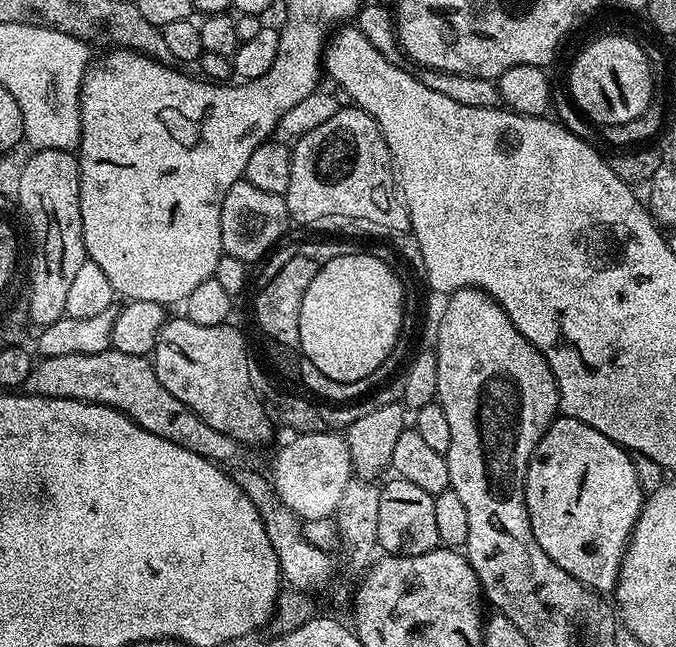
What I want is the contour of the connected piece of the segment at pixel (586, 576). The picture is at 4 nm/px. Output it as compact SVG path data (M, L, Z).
M560 414L538 442L526 470L526 510L530 518L530 530L534 530L534 538L538 538L538 546L542 546L547 557L558 562L566 574L578 578L578 582L601 594L615 593L624 552L640 512L644 509L646 488L640 485L635 462L627 448L615 444L606 438L606 434L598 434L598 430L586 426L586 422Z

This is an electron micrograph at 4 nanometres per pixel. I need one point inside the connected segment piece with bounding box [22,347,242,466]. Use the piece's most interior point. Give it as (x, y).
(128, 383)

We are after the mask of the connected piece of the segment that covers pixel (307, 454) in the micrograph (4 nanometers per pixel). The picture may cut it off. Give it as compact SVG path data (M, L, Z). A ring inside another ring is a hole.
M331 430L297 435L277 454L270 479L278 498L282 498L301 521L332 516L342 498L342 490L354 479L347 439L343 435L335 436Z

